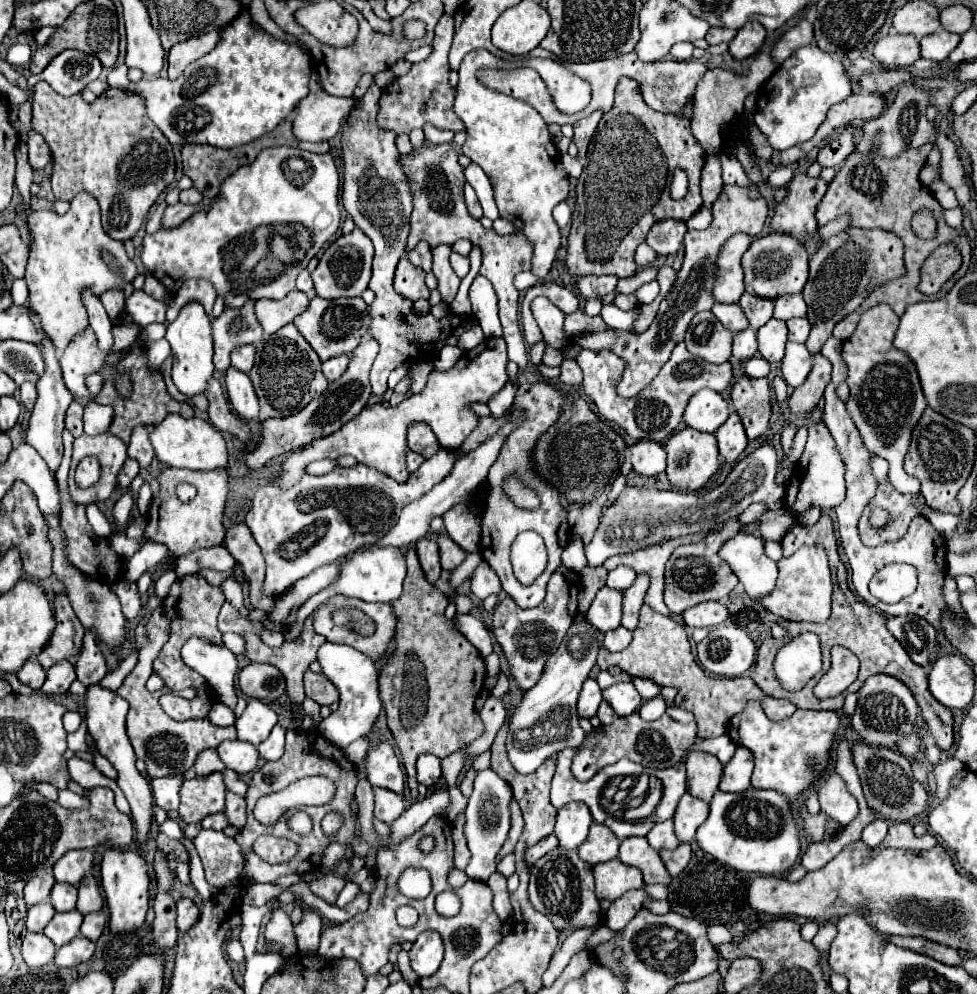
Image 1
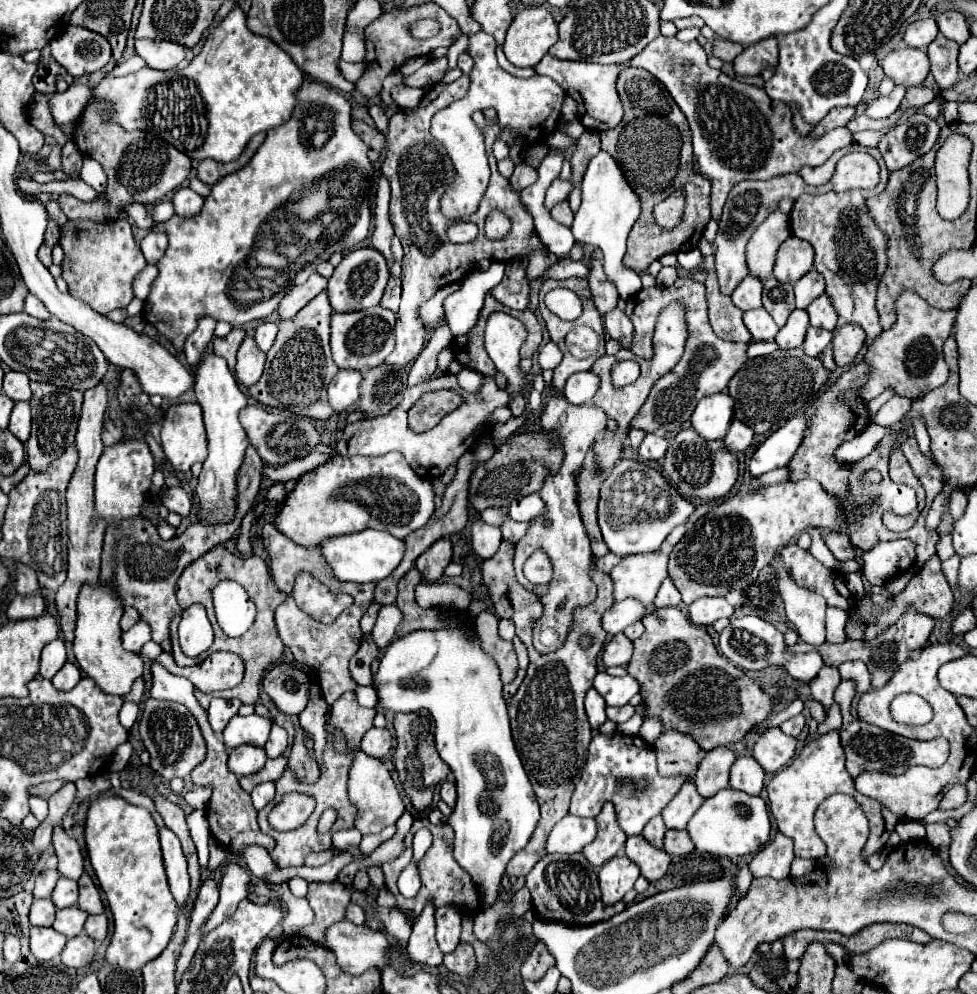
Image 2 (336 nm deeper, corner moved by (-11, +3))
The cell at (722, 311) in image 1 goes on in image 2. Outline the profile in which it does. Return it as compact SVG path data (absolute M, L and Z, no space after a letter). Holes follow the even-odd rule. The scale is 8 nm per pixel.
M746 275L742 279L742 283L734 289L734 293L730 295L734 305L742 311L748 311L748 309L756 309L756 307L762 307L762 301L760 301L760 295L762 295L762 281L754 275Z

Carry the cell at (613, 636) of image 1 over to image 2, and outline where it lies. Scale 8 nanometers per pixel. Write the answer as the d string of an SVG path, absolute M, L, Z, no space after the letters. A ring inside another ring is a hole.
M618 633L614 635L606 647L604 647L604 653L602 653L602 661L606 667L616 667L616 665L626 665L632 657L632 641L624 635L624 633Z

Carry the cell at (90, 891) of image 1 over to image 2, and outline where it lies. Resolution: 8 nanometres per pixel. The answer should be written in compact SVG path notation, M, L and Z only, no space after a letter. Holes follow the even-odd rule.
M84 873L84 875L78 879L78 885L80 885L78 907L84 909L84 911L90 913L90 915L104 913L104 905L102 905L100 893L98 893L98 889L96 889L96 885L94 885L94 881L90 879L88 873Z

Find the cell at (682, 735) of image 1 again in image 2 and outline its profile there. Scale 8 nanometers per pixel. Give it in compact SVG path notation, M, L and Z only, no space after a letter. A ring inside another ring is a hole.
M678 731L662 733L652 747L658 757L658 773L664 777L682 775L686 779L692 779L704 757L698 743Z

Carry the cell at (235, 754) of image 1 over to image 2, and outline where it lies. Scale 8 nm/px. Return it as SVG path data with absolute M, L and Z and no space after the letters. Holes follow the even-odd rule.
M240 745L232 749L228 757L228 769L236 777L258 773L264 767L264 763L266 763L266 751L264 747L256 747L256 745Z

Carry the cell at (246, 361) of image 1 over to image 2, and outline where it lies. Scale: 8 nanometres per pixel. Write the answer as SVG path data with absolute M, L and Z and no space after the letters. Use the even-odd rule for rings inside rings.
M272 321L260 323L260 325L256 327L254 339L256 339L256 343L258 343L258 347L260 347L262 351L268 351L268 349L272 347L272 343L274 343L274 339L276 339L276 331L278 331L278 327L276 327L276 323L272 323Z

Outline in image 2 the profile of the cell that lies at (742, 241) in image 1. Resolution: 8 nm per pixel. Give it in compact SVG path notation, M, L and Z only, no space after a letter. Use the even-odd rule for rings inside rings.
M774 211L770 217L766 217L766 221L750 237L748 247L746 247L750 273L760 277L762 281L768 279L772 275L776 253L790 235L792 231L790 231L788 213Z

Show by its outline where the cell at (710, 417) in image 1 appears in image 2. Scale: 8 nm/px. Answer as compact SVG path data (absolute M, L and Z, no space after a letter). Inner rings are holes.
M726 393L702 397L692 413L692 427L704 439L724 439L734 413L734 401Z

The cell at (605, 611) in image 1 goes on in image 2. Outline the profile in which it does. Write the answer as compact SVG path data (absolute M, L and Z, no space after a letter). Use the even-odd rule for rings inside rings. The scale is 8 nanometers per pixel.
M654 551L648 555L628 555L610 571L614 581L614 599L636 597L644 605L652 605L660 583L668 577L668 555Z

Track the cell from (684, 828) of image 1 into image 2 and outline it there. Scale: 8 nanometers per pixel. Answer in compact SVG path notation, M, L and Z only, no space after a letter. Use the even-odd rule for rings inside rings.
M686 781L680 791L674 795L674 799L664 807L662 819L668 829L686 829L686 823L696 813L696 809L702 805L702 797L696 791L696 785L692 781Z

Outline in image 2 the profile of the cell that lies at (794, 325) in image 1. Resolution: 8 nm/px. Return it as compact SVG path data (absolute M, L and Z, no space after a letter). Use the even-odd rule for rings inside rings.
M824 293L820 295L820 299L814 299L810 305L808 305L808 315L810 315L810 325L812 327L822 327L822 329L828 329L832 331L836 327L836 321L838 321L838 313L832 305L832 299Z

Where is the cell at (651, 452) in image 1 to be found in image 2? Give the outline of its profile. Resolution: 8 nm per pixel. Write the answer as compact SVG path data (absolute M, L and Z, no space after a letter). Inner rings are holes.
M648 433L648 435L644 437L644 441L640 443L638 455L640 455L642 461L650 461L650 459L658 461L658 459L664 457L666 449L668 449L668 441L666 441L664 437L654 435L654 433Z

